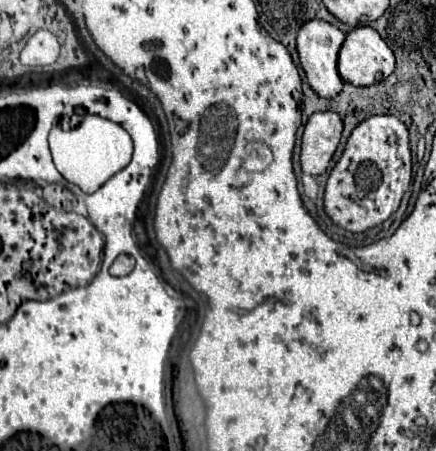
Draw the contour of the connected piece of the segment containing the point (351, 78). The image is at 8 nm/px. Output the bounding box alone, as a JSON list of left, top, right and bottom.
[339,26,395,86]

